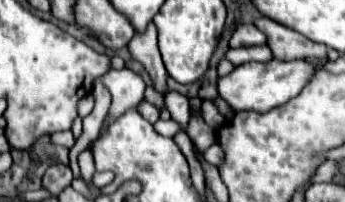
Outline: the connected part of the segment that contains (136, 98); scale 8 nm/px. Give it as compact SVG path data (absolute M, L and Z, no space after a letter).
M112 69L100 79L102 79L102 85L110 91L112 98L110 109L100 130L101 134L108 129L110 123L120 117L120 113L124 113L126 109L134 107L144 99L146 85L142 77L130 69L120 69L120 71Z

